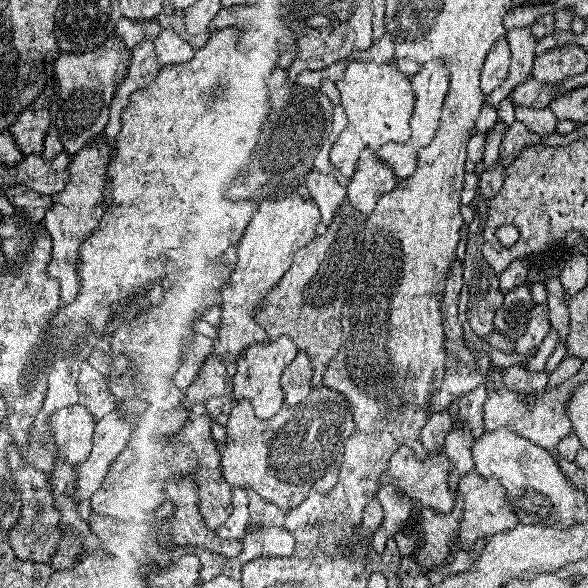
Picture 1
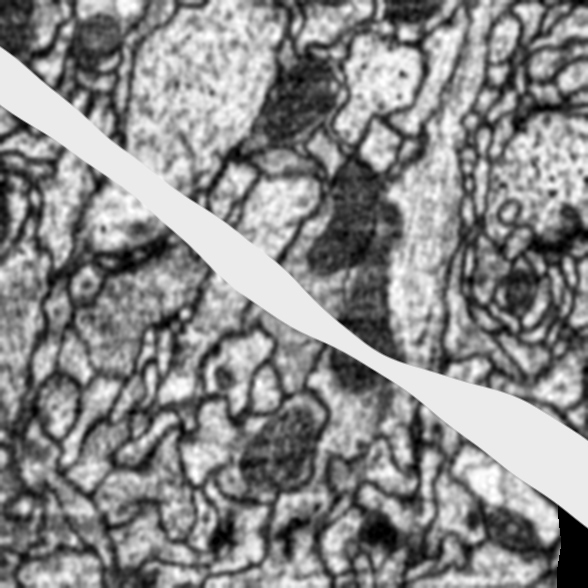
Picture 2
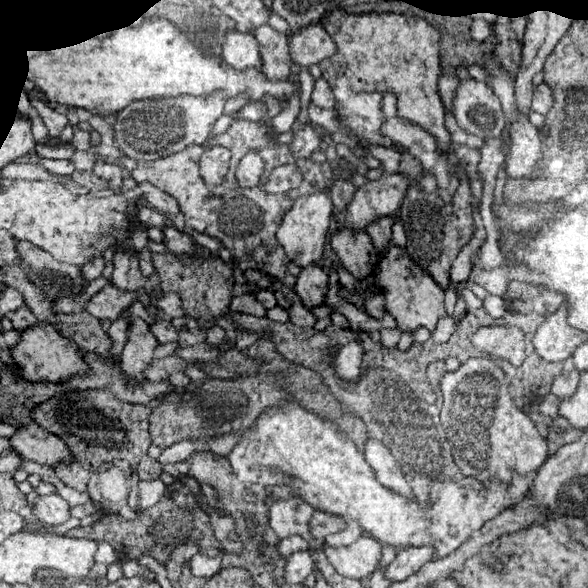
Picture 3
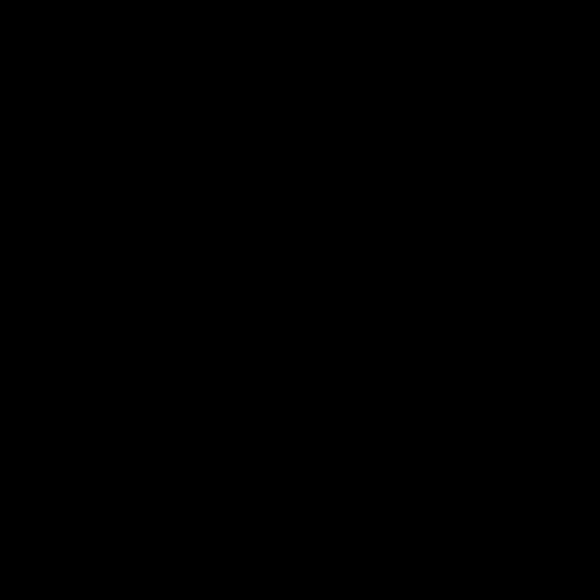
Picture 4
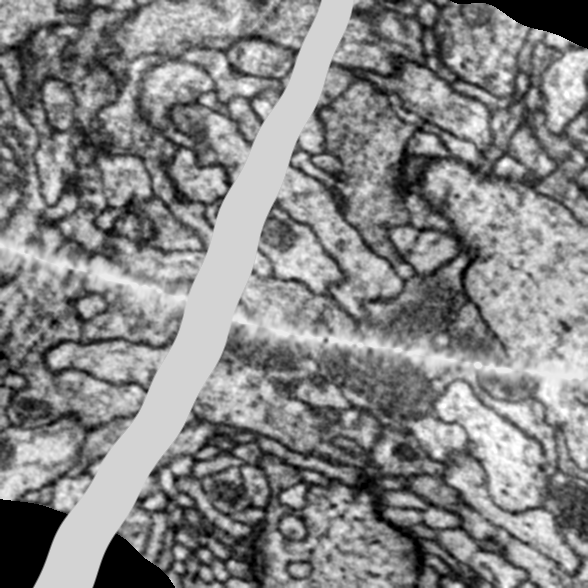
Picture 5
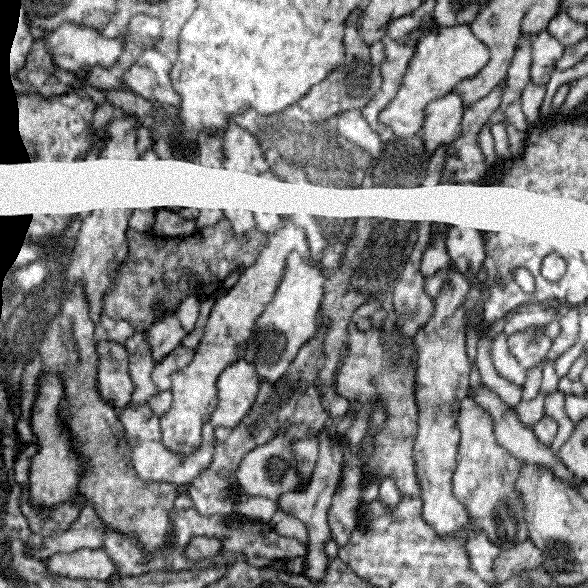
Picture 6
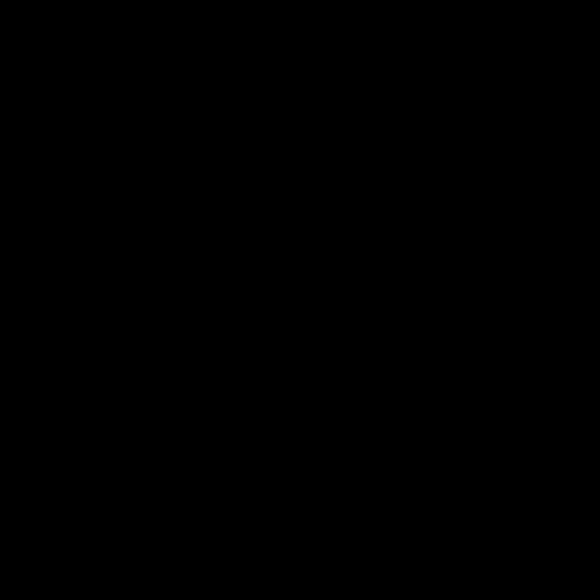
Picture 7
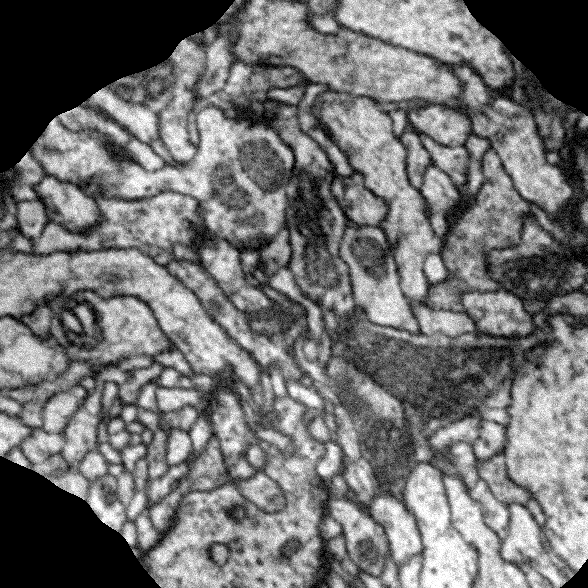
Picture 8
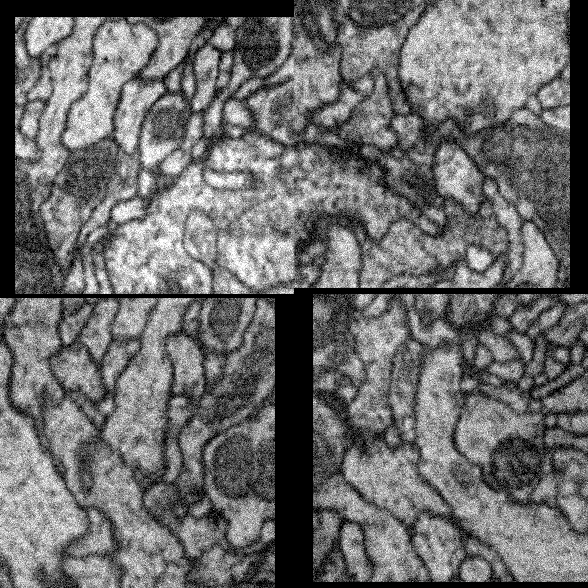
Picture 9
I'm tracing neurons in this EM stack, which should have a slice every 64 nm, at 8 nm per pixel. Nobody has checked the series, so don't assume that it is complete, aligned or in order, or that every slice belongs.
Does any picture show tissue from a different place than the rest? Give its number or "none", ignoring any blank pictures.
3

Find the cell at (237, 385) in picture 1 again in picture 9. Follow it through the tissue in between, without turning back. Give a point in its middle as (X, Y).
(226, 315)

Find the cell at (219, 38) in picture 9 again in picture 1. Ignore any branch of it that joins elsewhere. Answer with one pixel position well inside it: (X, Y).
(523, 46)

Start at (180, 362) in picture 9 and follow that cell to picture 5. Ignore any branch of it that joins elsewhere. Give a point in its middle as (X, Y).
(192, 184)

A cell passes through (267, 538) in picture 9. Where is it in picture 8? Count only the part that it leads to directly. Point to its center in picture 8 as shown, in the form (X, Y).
(244, 83)

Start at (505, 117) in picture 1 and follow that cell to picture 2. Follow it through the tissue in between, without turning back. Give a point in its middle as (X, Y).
(520, 79)

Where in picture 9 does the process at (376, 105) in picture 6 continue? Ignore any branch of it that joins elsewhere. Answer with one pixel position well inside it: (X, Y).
(29, 127)

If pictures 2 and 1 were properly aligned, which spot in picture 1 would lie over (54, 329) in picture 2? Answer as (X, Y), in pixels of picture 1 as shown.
(68, 361)

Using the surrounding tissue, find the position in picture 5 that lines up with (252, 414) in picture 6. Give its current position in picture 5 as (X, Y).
(182, 186)

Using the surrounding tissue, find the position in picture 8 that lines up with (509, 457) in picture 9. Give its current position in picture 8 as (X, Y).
(90, 325)

